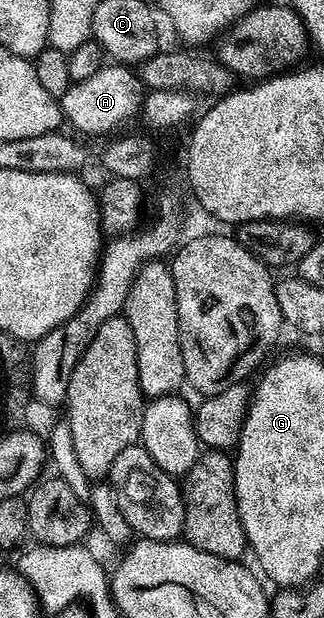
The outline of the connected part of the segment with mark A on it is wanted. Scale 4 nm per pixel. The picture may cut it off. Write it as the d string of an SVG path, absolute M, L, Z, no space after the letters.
M104 65L97 69L97 73L85 77L85 81L72 83L58 100L64 120L68 124L72 123L80 136L103 135L106 131L129 122L134 115L138 116L143 106L144 94L145 88L139 82L138 74L130 66Z

